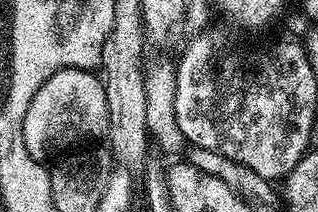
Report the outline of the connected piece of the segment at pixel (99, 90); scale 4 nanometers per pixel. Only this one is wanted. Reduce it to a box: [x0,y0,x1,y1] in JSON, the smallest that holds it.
[23,68,110,162]

